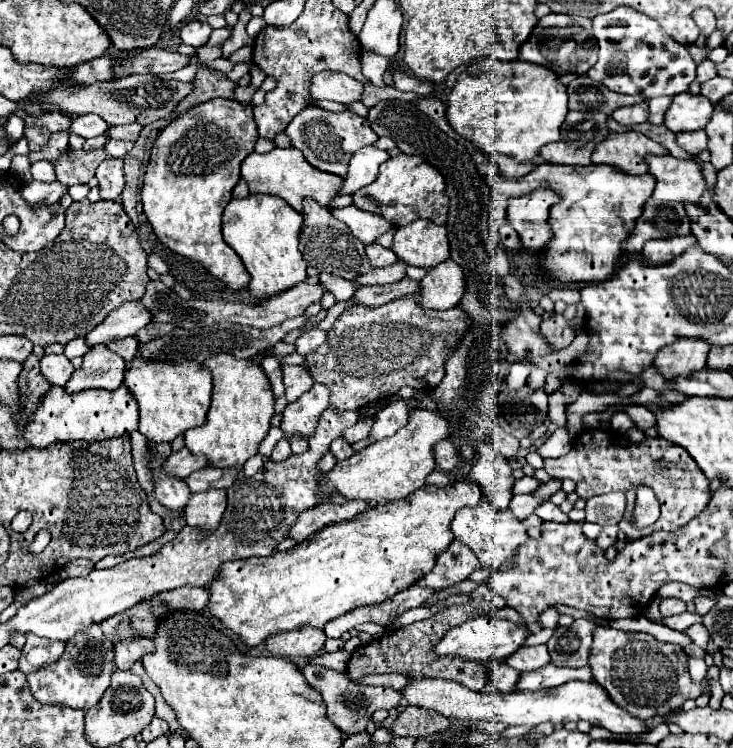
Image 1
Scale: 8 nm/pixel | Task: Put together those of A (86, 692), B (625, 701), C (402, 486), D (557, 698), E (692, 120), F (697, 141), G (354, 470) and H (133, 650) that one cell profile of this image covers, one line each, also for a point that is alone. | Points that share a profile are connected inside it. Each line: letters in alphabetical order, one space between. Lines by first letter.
A
B
C G
D
E
F
H

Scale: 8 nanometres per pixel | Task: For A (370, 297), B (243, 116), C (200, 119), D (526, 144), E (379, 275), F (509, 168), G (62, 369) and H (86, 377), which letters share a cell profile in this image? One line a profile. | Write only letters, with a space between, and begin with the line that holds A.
A
B C
D
E
F
G
H

